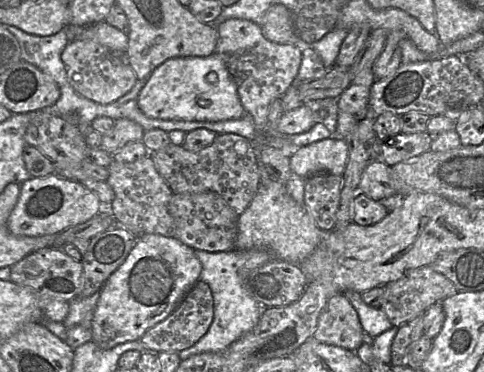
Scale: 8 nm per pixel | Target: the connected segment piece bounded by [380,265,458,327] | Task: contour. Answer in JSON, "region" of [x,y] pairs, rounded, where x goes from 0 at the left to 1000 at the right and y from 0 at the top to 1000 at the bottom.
{"region":[[[888,712],[841,728],[826,750],[793,769],[793,801],[785,831],[816,879],[824,879],[876,839],[895,817],[946,788],[938,763],[915,737],[901,731]]]}

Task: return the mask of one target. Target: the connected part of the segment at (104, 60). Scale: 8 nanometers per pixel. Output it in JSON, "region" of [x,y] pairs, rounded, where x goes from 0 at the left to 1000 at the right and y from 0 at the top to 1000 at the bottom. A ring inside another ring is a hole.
{"region":[[[184,105],[145,110],[126,145],[143,223],[167,258],[205,280],[227,280],[260,255],[283,220],[260,140],[231,134]]]}

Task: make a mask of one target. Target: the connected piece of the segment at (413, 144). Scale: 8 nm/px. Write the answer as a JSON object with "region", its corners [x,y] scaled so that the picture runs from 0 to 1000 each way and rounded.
{"region":[[[882,355],[822,358],[785,384],[785,427],[812,444],[857,425],[888,403],[893,366]]]}

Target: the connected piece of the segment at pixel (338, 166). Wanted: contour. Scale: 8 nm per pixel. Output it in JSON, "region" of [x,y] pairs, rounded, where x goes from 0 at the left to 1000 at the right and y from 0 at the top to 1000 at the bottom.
{"region":[[[690,366],[612,401],[599,422],[599,454],[630,481],[659,465],[709,473],[719,419],[711,374]]]}

